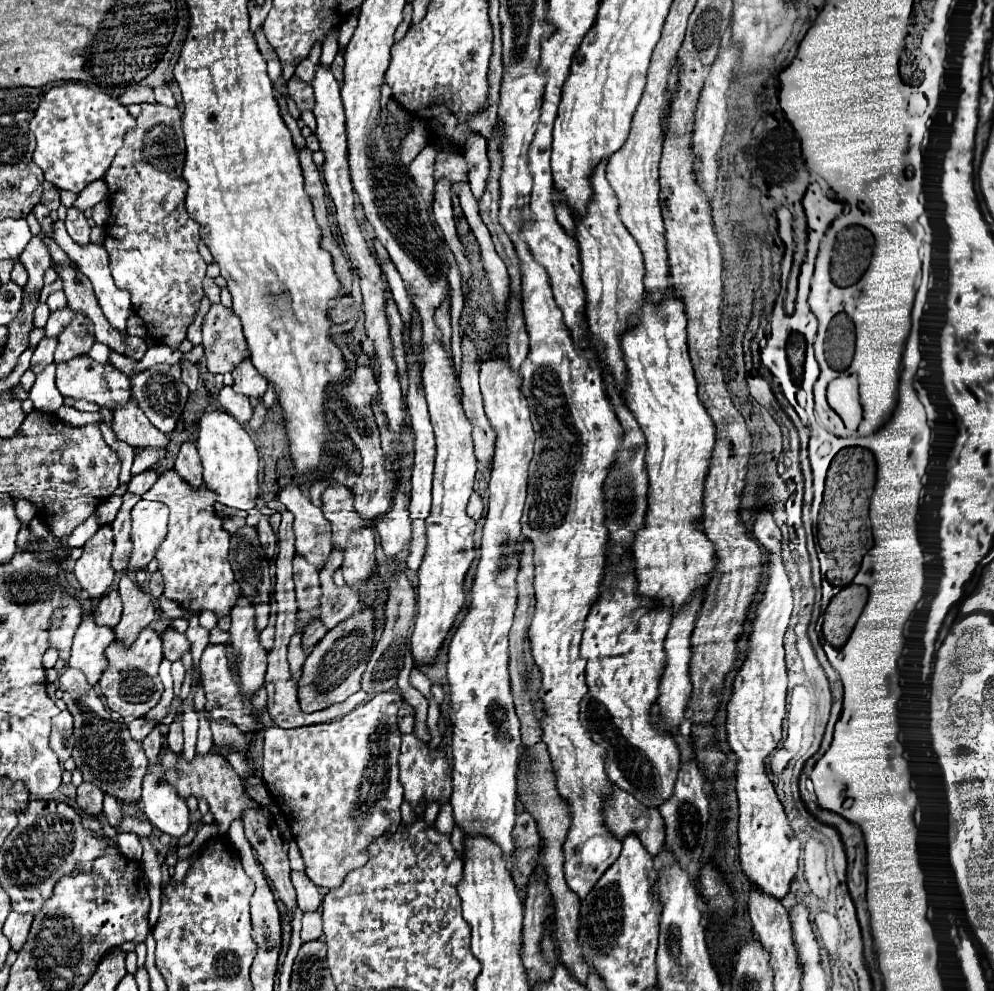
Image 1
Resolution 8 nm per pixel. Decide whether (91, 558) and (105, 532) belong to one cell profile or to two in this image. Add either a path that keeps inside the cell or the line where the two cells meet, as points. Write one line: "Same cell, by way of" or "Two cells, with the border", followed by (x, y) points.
Same cell, by way of (100, 533)

